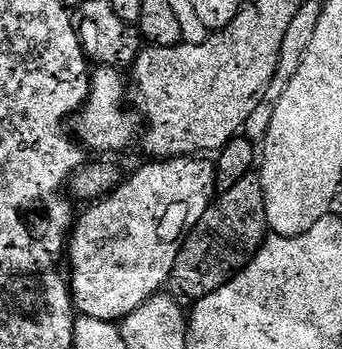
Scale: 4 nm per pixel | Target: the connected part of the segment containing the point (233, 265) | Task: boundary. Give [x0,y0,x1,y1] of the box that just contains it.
[172,172,267,300]

